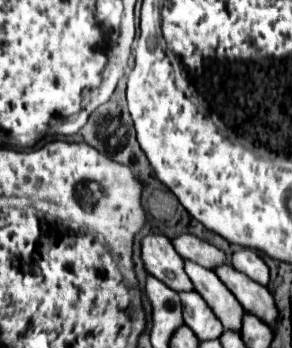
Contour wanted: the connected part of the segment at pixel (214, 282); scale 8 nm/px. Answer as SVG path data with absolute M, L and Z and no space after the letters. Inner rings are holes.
M190 260L186 262L186 274L190 276L196 292L206 300L216 318L222 322L224 330L240 332L244 308L240 308L240 302L222 284L222 280L212 270L206 270Z

